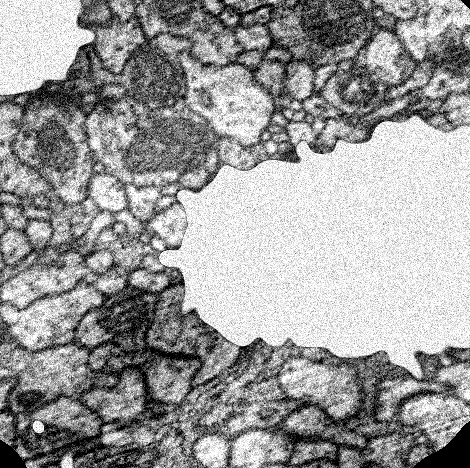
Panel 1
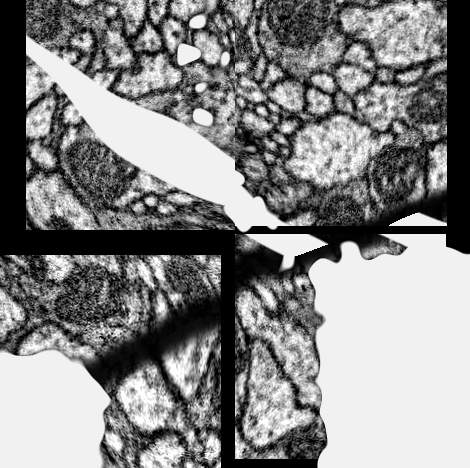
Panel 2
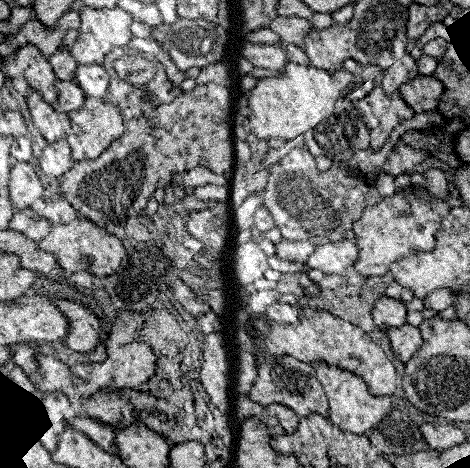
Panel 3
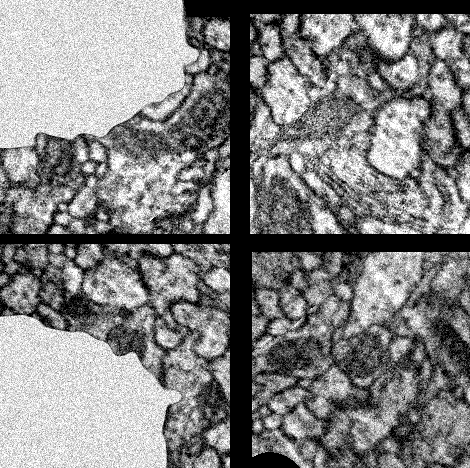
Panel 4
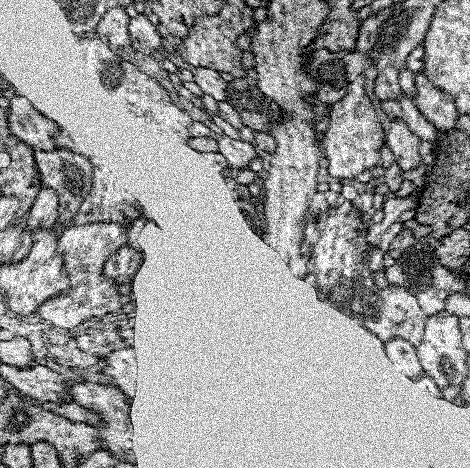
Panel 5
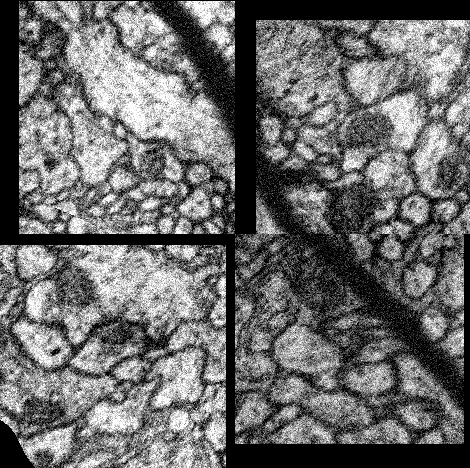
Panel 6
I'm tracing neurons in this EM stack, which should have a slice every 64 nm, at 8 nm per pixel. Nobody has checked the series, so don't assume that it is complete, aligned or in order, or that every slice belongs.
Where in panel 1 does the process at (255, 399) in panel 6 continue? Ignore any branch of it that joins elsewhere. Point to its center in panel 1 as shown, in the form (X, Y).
(251, 452)

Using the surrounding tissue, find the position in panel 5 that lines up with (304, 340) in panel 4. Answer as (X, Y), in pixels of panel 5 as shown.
(399, 45)

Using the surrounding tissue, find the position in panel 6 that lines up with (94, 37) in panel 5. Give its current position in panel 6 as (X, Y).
(27, 284)

